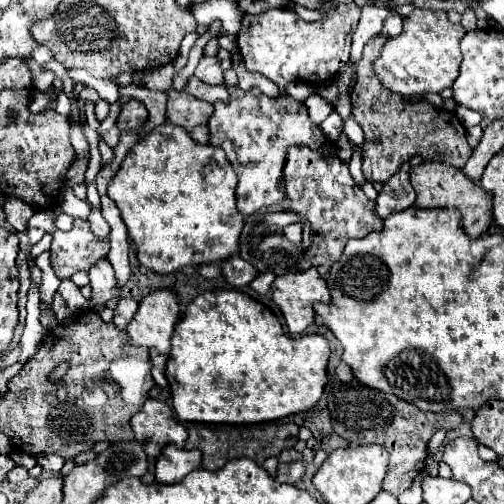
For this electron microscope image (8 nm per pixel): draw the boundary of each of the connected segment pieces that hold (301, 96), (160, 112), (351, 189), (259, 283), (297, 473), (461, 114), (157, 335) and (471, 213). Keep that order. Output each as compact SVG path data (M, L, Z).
M289 83L285 91L287 91L287 95L291 95L297 101L305 101L313 93L311 87L309 85L303 85L303 83Z
M127 85L121 87L119 93L123 97L135 97L145 103L149 111L149 125L143 127L139 134L139 140L142 140L147 133L151 133L155 127L165 123L165 107L167 107L167 95L163 91L151 91L147 87L137 87L137 85Z
M325 145L323 153L309 147L291 147L283 171L283 187L287 197L281 209L299 213L311 225L313 239L307 249L307 263L317 267L321 277L329 275L331 265L339 261L349 239L383 229L383 219L375 213L375 201L367 199L361 185L351 177L349 165L339 159L331 145Z
M261 273L253 283L251 283L251 287L259 293L259 295L267 295L269 291L271 291L271 283L275 281L275 275L273 273Z
M291 461L291 463L283 463L279 465L279 471L277 471L277 481L279 483L289 483L289 485L295 485L305 473L305 467L301 461Z
M461 105L457 107L457 117L463 121L465 127L473 127L473 125L479 125L483 121L483 117L479 113L475 113L475 111L467 109L467 107L461 107Z
M159 289L147 295L127 325L127 341L135 347L157 349L157 353L169 353L173 325L177 323L179 305L171 291Z
M427 161L427 163L411 167L409 179L417 193L415 207L419 209L457 209L463 215L463 229L469 237L479 237L487 231L493 219L491 195L487 195L487 191L483 191L477 183L467 179L461 169L451 167L447 163L439 163L439 161Z

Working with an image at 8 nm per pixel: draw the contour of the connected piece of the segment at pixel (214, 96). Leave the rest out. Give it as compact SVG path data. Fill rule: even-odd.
M191 77L185 85L185 93L197 97L197 99L203 99L207 103L215 103L215 101L227 101L229 93L225 89L225 85L205 85L203 81L199 81L197 77Z

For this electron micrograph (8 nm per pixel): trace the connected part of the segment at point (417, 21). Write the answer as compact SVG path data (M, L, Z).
M413 9L411 15L403 17L403 31L397 37L391 37L373 69L379 81L393 93L403 97L425 95L425 93L441 93L451 87L459 75L461 67L461 51L459 41L465 35L461 25L453 25L447 19L445 11L429 11L429 9Z

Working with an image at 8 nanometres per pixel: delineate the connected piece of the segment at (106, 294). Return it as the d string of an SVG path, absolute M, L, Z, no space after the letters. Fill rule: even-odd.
M99 259L91 269L89 269L89 279L93 287L93 295L89 299L89 309L93 311L103 311L105 303L109 299L121 297L119 289L115 287L115 271L109 259Z

